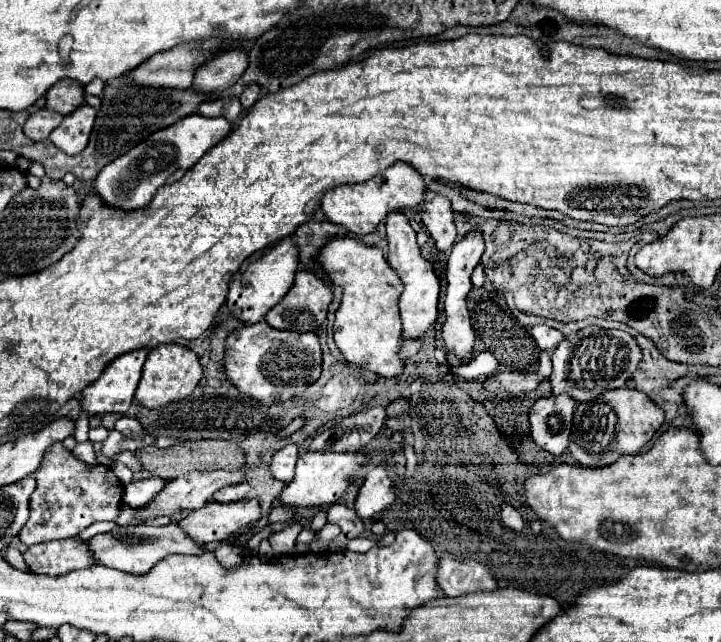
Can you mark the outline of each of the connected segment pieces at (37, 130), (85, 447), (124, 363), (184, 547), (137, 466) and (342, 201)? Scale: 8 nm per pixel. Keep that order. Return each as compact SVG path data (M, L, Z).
M37 109L37 111L33 111L33 113L27 117L27 121L25 121L25 125L23 125L23 131L25 131L25 135L27 135L29 139L35 139L35 141L47 139L49 133L51 133L61 121L63 121L63 115L59 115L59 113L55 113L55 111L51 111L51 109Z
M91 441L77 443L77 445L75 445L75 449L73 449L73 455L75 455L77 459L81 459L81 461L89 463L89 465L97 463L97 457L95 457L95 451L93 451L93 445L91 445Z
M149 349L131 351L107 365L95 385L89 385L81 391L81 409L89 417L127 411L141 379L141 367L147 353Z
M169 523L165 527L151 527L151 525L135 525L129 529L115 527L111 533L95 535L87 545L91 547L99 565L115 567L133 575L149 573L159 561L163 561L169 555L201 555L207 551L205 545L195 543L177 523Z
M125 451L123 455L117 455L113 461L123 461L131 471L141 471L141 463L135 457L135 453L131 453L131 451Z
M393 163L389 169L371 177L365 183L341 185L341 187L327 191L321 199L321 209L331 223L355 235L367 235L375 231L375 227L387 217L387 213L419 205L425 191L427 191L425 181L419 173L415 173L413 167L407 167L407 163Z

